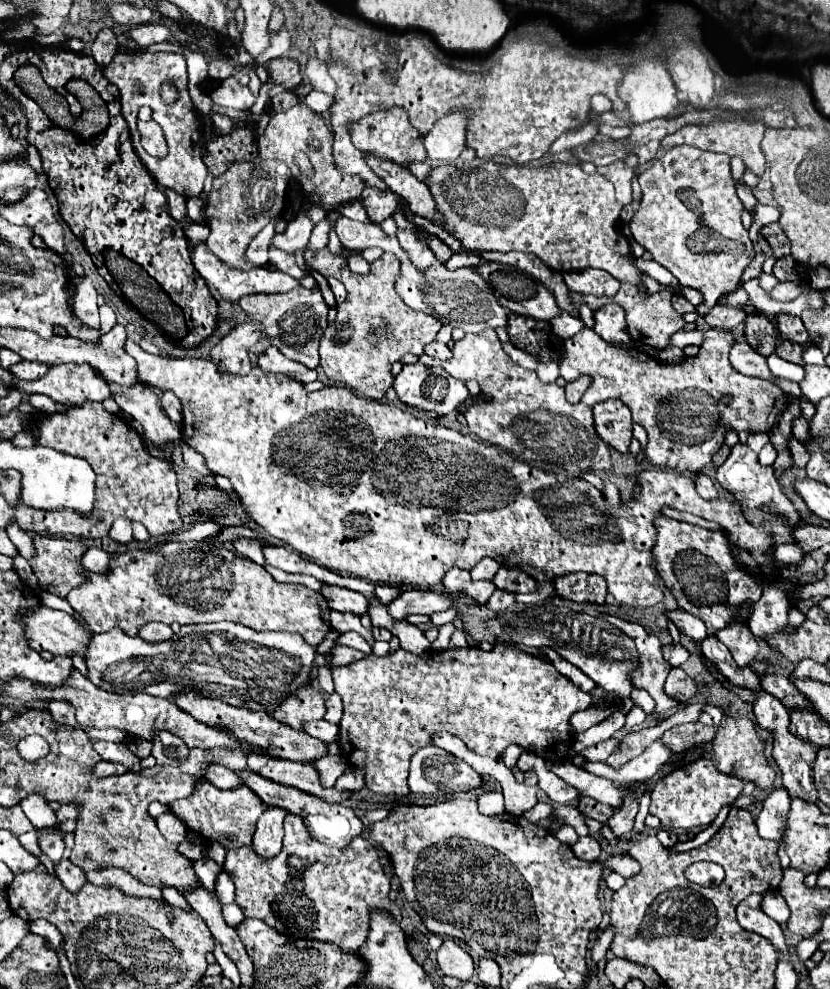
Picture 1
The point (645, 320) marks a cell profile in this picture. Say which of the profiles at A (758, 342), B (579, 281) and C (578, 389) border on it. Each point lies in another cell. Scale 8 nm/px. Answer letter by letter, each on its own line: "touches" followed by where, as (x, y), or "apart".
A: apart
B: touches (596, 296)
C: apart

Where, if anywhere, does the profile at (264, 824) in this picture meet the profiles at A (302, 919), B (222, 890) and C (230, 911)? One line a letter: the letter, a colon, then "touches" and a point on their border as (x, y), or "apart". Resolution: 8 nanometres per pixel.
A: touches (275, 854)
B: apart
C: apart

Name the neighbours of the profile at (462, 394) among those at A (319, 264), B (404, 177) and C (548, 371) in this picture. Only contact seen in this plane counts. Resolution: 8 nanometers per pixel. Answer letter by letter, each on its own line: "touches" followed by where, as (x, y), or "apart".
A: touches (392, 373)
B: apart
C: apart

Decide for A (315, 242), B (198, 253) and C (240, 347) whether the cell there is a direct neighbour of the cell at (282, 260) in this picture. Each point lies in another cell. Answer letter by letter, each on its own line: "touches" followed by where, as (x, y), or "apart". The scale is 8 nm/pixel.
A: apart
B: touches (282, 272)
C: apart

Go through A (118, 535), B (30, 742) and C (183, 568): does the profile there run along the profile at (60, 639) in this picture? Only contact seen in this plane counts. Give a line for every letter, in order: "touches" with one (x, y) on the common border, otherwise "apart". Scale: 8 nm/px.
A: apart
B: apart
C: touches (86, 627)

